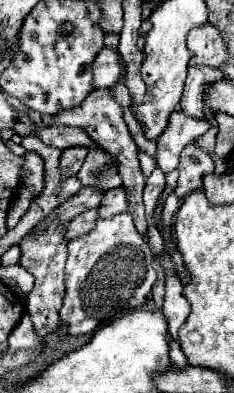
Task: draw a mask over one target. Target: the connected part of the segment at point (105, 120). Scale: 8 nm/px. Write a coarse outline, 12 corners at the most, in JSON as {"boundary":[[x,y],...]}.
{"boundary":[[108,89],[56,113],[120,163],[128,211],[148,241],[138,147]]}

